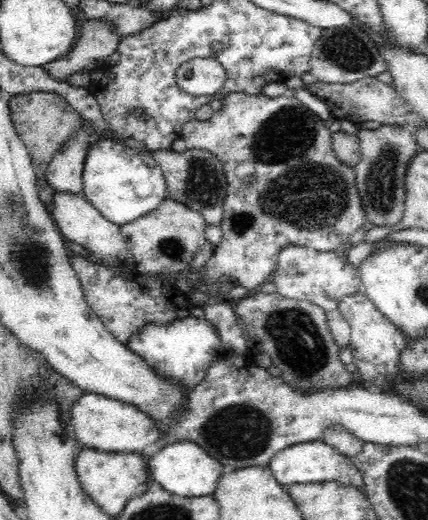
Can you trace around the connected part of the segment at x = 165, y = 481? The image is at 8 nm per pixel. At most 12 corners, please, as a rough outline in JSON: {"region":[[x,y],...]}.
{"region":[[194,441],[150,456],[151,479],[180,497],[213,495],[222,464]]}

